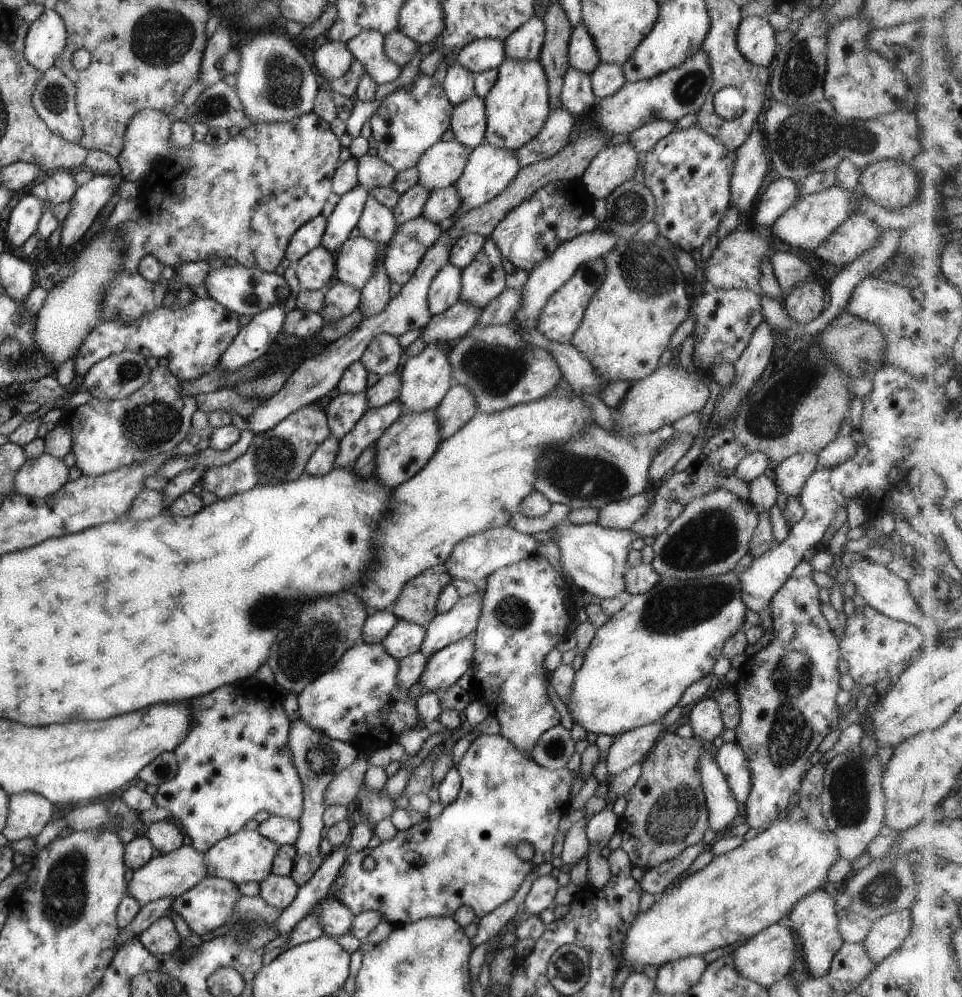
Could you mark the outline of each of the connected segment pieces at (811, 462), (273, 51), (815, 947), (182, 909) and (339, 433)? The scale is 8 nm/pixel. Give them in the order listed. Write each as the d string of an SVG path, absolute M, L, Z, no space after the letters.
M800 451L772 468L777 488L788 497L798 498L808 477L817 470L818 453Z
M262 30L236 49L240 68L235 75L235 88L251 123L292 120L313 110L321 77L290 37Z
M823 889L812 891L803 896L786 916L786 924L789 929L800 938L803 956L812 979L820 979L828 972L832 959L844 942L838 930L839 919L836 915L834 898Z
M207 875L196 886L186 890L180 896L174 897L172 908L174 908L174 912L177 912L186 920L192 933L201 937L227 923L227 919L232 915L236 902L241 895L239 886L233 884L230 880Z
M366 390L356 394L336 392L327 400L324 410L332 436L342 440L369 410Z

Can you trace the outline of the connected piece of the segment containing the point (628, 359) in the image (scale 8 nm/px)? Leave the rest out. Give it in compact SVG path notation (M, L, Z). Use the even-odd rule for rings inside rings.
M620 240L603 259L606 274L598 290L594 292L582 323L572 336L571 344L596 366L596 372L606 380L626 380L634 384L654 372L670 337L689 316L691 301L686 292L686 274L680 270L674 254L654 241L629 243Z

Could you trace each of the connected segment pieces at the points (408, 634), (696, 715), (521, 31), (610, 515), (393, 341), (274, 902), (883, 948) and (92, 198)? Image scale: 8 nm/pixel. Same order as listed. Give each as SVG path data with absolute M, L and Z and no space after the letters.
M400 619L381 644L390 656L394 656L396 660L400 661L406 656L421 651L426 629Z
M715 696L696 703L690 712L690 726L693 728L694 736L704 742L713 742L716 736L721 736L725 730L722 713Z
M530 16L516 32L504 43L505 56L517 60L539 60L540 52L545 40L545 23L542 18Z
M643 491L629 498L606 504L600 509L597 524L604 528L627 530L642 514L648 511L652 504L652 500L644 493Z
M382 334L370 342L360 360L364 362L368 372L380 377L387 376L398 370L402 353L404 354L405 350L400 346L398 338L394 338L390 334Z
M271 873L259 884L259 896L273 908L286 909L296 898L299 887L290 876Z
M910 909L889 912L872 923L870 932L864 937L864 940L861 940L861 943L864 945L868 956L871 957L875 966L880 964L880 961L884 960L884 957L887 957L902 944L902 941L908 936L911 928L912 917Z
M121 172L118 175L98 174L76 190L70 201L70 213L62 222L60 230L60 245L64 250L76 246L84 238L84 234L94 224L102 208L111 200L123 181Z

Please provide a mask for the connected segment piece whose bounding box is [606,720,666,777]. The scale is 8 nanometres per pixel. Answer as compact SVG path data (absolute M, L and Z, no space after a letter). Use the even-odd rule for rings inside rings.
M662 720L645 726L638 726L629 732L614 738L606 756L608 776L614 777L632 767L636 762L642 762L648 752L655 746L666 727Z

